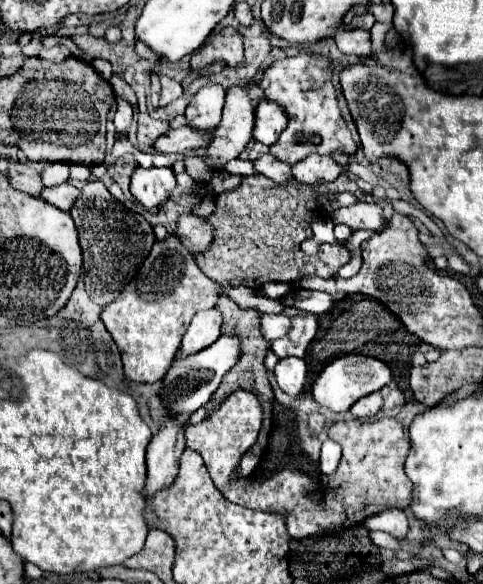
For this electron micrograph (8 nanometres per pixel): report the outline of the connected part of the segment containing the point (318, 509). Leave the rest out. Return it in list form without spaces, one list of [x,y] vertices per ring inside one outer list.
[[[240,388],[234,390],[218,410],[204,418],[204,422],[186,426],[186,446],[204,458],[216,488],[230,502],[252,510],[288,512],[286,526],[294,540],[358,526],[368,516],[390,506],[408,508],[412,484],[404,474],[404,460],[410,442],[404,438],[404,428],[396,418],[380,418],[370,424],[358,420],[338,420],[330,424],[328,436],[342,446],[340,466],[330,476],[318,474],[310,478],[310,474],[286,466],[270,478],[236,478],[236,466],[244,452],[256,444],[260,426],[262,406],[256,394]]]

